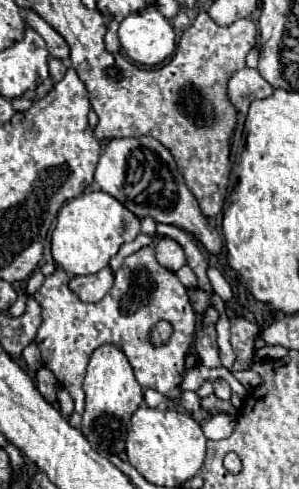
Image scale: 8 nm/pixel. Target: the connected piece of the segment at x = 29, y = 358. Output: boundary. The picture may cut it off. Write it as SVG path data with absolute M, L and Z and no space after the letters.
M32 342L26 350L24 350L24 354L22 354L22 358L24 358L24 362L28 364L28 368L30 370L40 370L42 368L42 362L40 362L40 350L38 350L38 346Z

